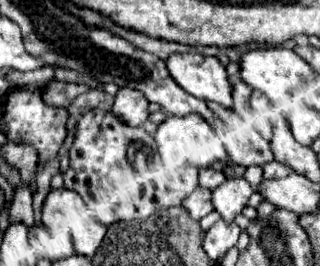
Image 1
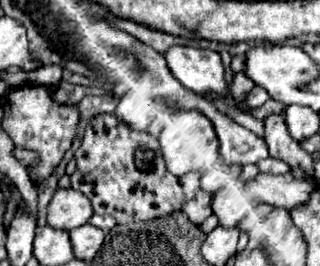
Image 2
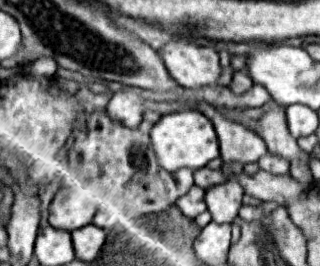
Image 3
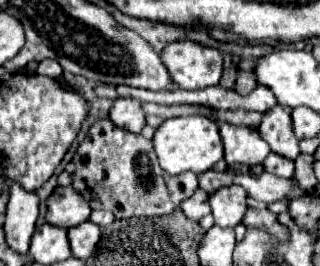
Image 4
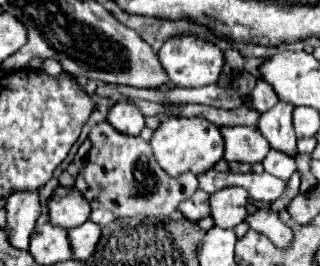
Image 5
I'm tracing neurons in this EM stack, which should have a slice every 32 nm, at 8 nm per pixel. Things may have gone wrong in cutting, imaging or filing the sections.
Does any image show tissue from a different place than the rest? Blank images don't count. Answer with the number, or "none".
none

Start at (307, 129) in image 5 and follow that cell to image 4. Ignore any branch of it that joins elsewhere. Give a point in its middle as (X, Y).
(307, 124)

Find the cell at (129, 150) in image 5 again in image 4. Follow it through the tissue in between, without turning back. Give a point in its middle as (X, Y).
(117, 171)

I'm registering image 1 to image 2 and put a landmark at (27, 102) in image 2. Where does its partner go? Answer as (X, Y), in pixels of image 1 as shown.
(21, 100)

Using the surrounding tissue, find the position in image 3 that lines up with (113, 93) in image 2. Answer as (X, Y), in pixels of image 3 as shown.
(106, 88)

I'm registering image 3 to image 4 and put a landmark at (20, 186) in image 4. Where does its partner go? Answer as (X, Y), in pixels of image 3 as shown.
(24, 189)

